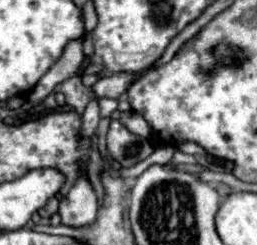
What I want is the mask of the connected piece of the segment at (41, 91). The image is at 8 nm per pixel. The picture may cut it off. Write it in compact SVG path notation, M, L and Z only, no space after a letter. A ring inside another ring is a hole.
M81 40L69 42L61 60L39 80L35 90L29 94L29 100L31 102L43 102L51 94L51 88L55 88L59 82L63 82L63 80L67 80L79 72L83 58L85 58L83 56L83 42Z

